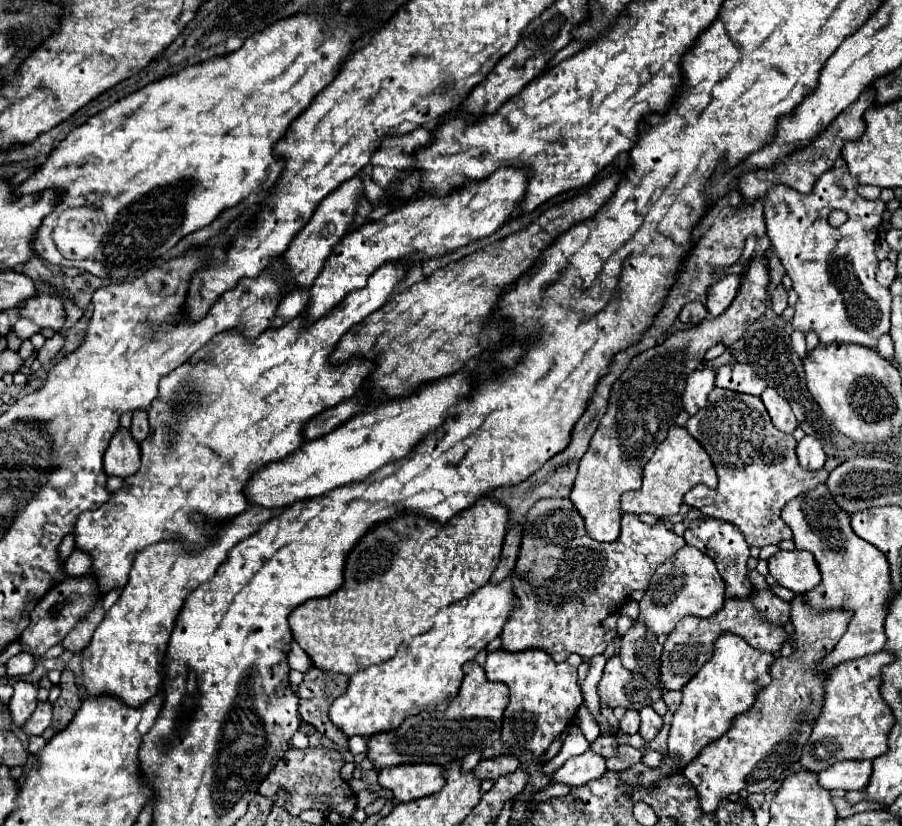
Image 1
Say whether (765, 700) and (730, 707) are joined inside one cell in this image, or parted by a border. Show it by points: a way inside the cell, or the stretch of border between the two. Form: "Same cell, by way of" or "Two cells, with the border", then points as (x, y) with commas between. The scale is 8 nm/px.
Two cells, with the border (723, 734), (732, 726), (735, 716), (746, 712), (753, 706), (756, 693), (762, 687), (770, 684), (771, 674)

